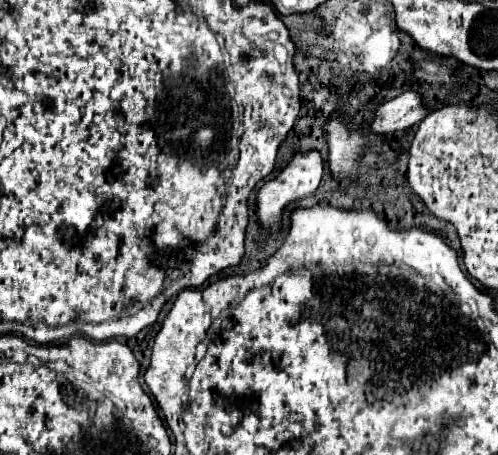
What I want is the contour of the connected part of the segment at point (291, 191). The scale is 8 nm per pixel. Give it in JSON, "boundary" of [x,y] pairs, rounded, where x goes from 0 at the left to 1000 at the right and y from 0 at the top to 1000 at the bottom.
{"boundary":[[[620,330],[620,334],[592,334],[584,343],[584,352],[576,356],[576,365],[564,374],[564,382],[544,396],[544,400],[532,400],[532,409],[520,418],[520,431],[516,431],[516,444],[520,444],[520,462],[516,462],[516,475],[520,475],[520,488],[524,497],[536,505],[536,510],[556,510],[564,501],[560,484],[564,484],[564,466],[568,457],[604,435],[604,431],[620,431],[633,422],[633,413],[641,409],[645,400],[645,387],[649,387],[649,352],[641,343],[637,330]]]}

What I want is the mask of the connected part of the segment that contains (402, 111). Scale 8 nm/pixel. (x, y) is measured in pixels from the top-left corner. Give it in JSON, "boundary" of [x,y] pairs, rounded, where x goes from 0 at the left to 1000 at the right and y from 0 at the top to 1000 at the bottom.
{"boundary":[[[809,202],[805,211],[769,224],[753,242],[753,259],[741,268],[741,286],[753,295],[781,295],[813,286],[837,273],[857,251],[849,220],[833,202]]]}

